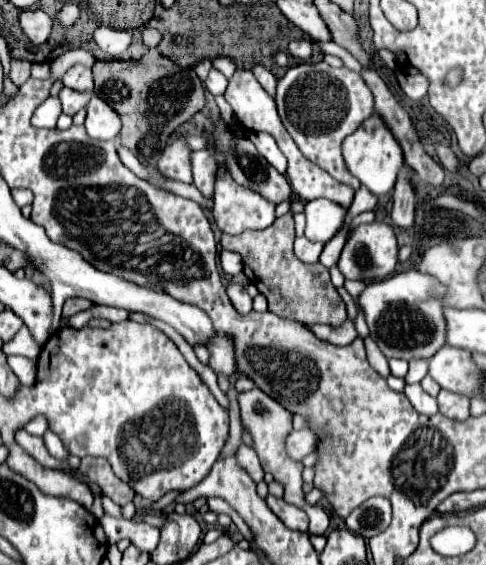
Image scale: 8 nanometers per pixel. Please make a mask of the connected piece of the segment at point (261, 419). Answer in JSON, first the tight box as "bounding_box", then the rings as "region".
{"bounding_box":[239,388,329,534],"region":[[[253,388],[249,392],[241,392],[239,394],[239,408],[241,408],[241,420],[245,424],[245,428],[251,432],[253,436],[253,450],[257,452],[261,466],[265,472],[271,472],[273,478],[277,482],[281,482],[285,486],[285,496],[283,500],[287,504],[293,504],[301,510],[305,510],[305,514],[309,516],[309,532],[311,534],[323,534],[329,526],[329,516],[325,514],[323,508],[313,506],[305,500],[305,492],[303,492],[303,480],[301,480],[301,472],[303,472],[303,464],[289,460],[285,454],[285,436],[291,432],[291,424],[293,424],[293,414],[285,408],[281,408],[281,404],[277,404],[273,398],[269,398],[265,392],[261,392],[259,388]]]}

